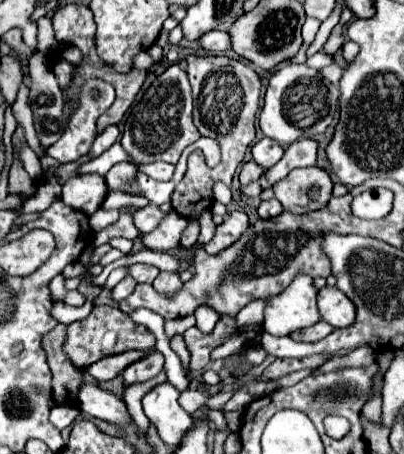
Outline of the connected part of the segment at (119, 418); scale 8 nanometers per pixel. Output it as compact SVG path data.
M83 383L79 389L79 407L81 411L89 413L91 417L103 419L111 425L115 425L117 429L125 429L131 423L131 415L127 411L127 405L121 397L103 391L99 385L93 383Z

